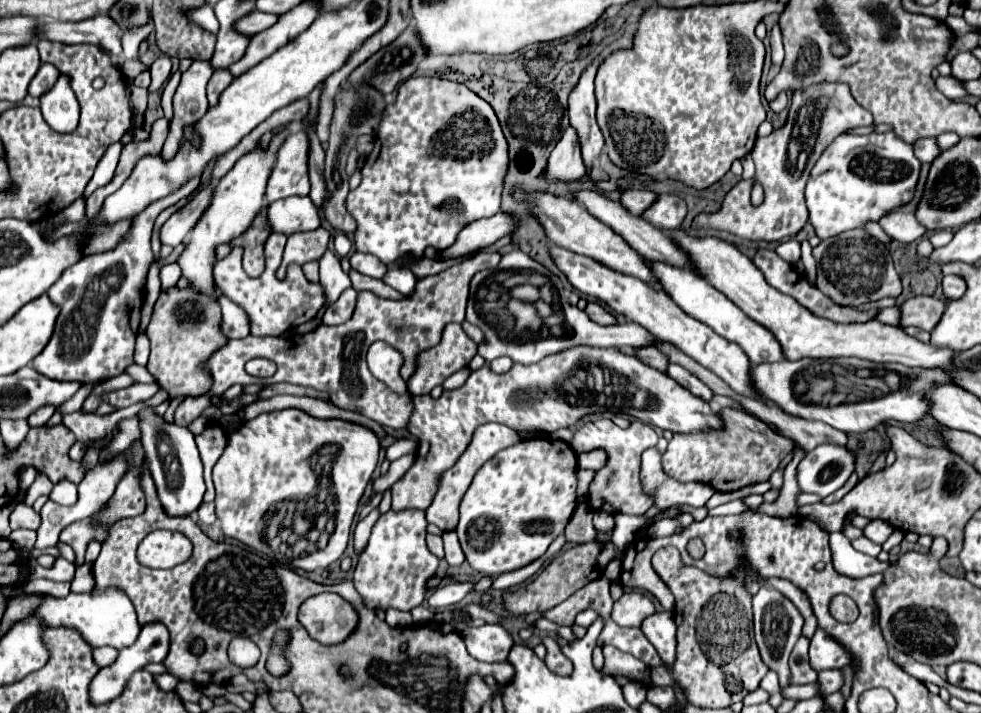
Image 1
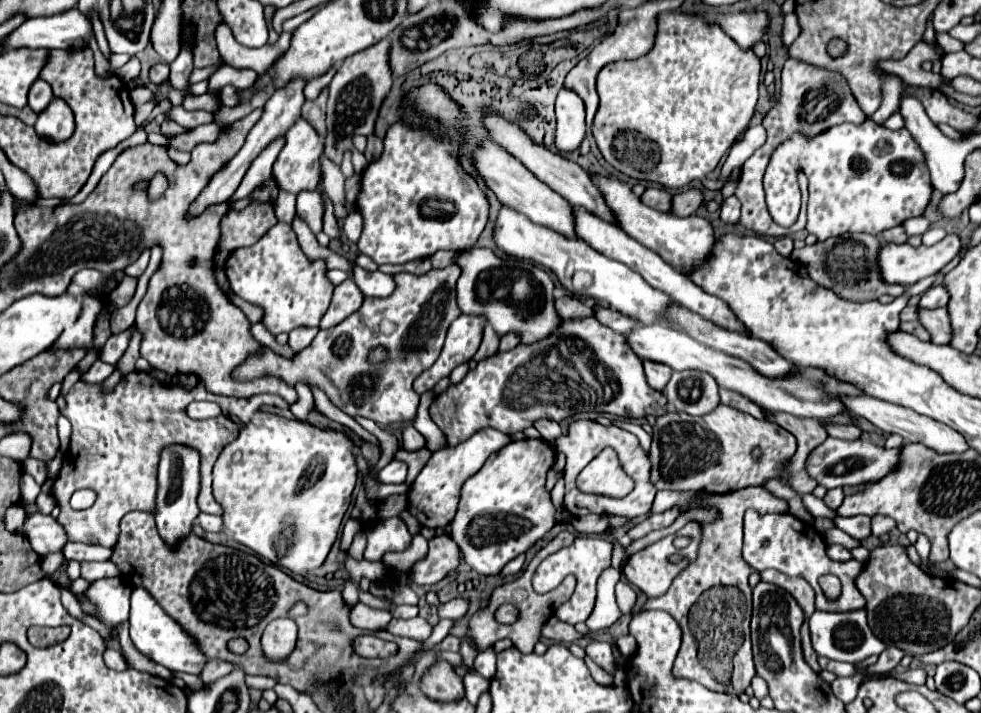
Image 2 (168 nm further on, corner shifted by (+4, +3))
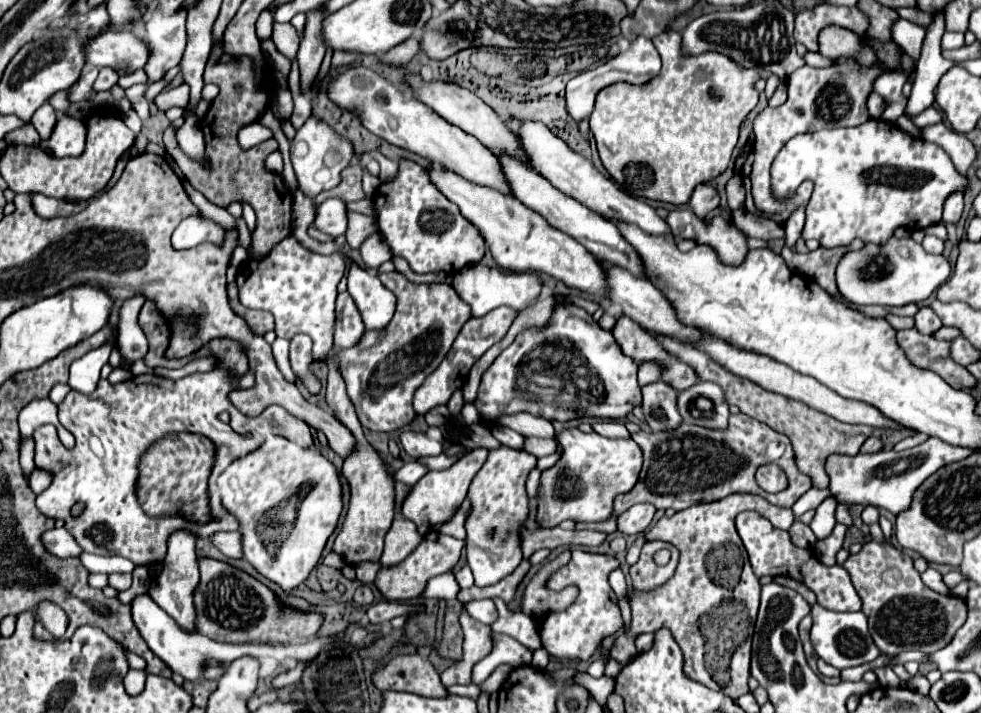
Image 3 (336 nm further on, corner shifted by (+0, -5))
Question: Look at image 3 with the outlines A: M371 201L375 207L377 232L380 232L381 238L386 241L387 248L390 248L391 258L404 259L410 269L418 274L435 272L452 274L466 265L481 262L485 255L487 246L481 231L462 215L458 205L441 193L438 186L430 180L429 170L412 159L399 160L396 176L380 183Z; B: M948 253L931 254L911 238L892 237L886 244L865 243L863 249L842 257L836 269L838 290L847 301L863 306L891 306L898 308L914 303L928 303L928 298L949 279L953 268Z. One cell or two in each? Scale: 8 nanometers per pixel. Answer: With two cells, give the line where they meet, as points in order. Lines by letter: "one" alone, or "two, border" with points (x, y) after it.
A: one
B: one

